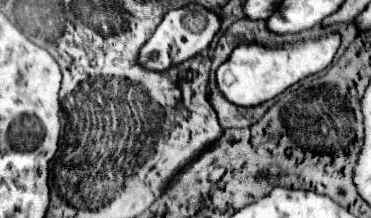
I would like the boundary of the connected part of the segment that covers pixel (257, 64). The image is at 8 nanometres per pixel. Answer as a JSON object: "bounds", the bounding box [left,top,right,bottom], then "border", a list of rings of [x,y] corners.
{"bounds":[216,31,340,107],"border":[[[330,31],[328,35],[322,35],[314,41],[308,39],[308,41],[298,41],[298,43],[290,43],[290,45],[266,47],[262,43],[242,43],[232,51],[230,59],[218,67],[218,71],[216,71],[218,89],[234,105],[242,105],[242,107],[260,105],[268,99],[274,99],[284,89],[302,81],[304,77],[326,69],[330,65],[330,61],[334,59],[338,47],[340,47],[338,31]]]}

